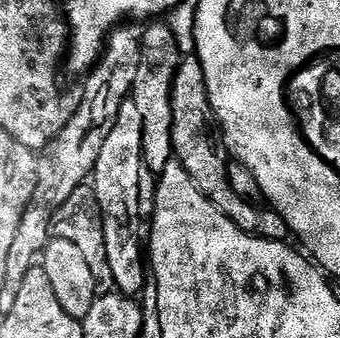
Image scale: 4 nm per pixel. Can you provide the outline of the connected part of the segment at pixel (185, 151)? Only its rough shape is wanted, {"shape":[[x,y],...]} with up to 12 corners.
{"shape":[[197,55],[174,79],[177,163],[244,234],[291,239],[277,212],[248,206]]}

